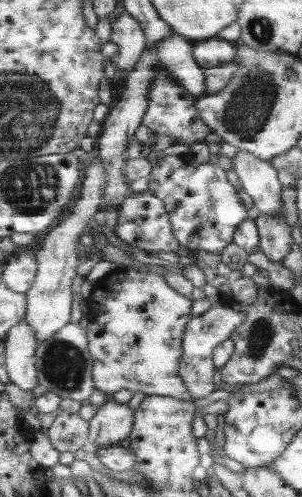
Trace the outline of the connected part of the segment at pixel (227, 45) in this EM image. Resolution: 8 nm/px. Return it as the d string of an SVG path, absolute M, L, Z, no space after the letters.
M221 38L194 42L195 57L205 68L217 68L239 58L239 42L224 40Z

